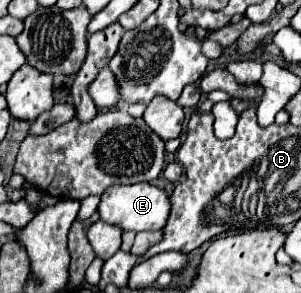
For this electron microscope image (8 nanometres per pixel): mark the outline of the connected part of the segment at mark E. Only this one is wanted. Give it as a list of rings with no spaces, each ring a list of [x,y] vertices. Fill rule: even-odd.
[[[133,183],[133,185],[117,185],[117,187],[109,187],[109,191],[105,191],[101,195],[101,203],[99,203],[99,215],[101,221],[111,223],[121,227],[123,231],[159,231],[167,225],[171,213],[171,201],[165,189],[159,189],[151,183]]]

